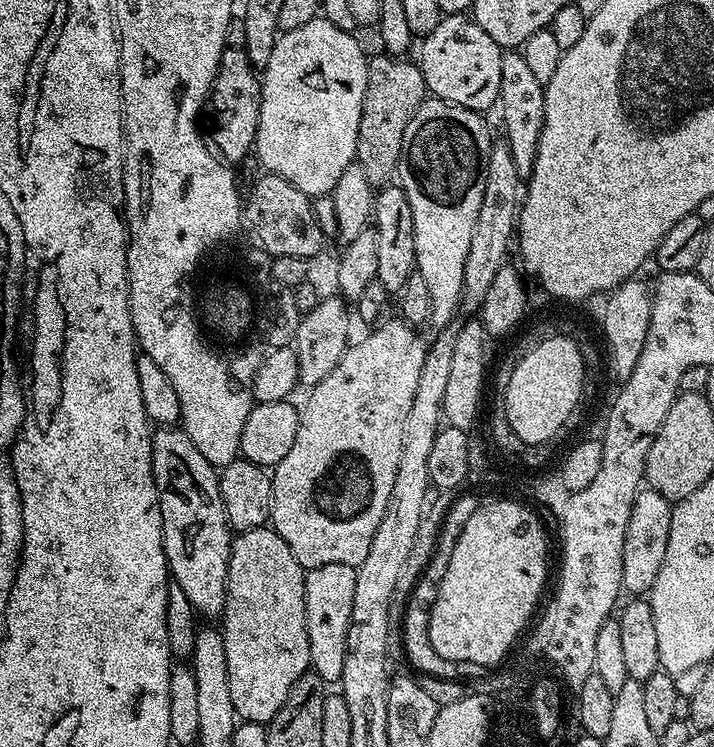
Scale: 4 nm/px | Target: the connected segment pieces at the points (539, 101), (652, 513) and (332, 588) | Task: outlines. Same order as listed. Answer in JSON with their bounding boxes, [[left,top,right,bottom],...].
[[499,50,544,178],[622,486,672,598],[304,564,356,682]]

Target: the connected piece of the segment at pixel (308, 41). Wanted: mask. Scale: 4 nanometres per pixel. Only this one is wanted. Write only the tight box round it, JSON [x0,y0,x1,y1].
[254,18,369,197]

